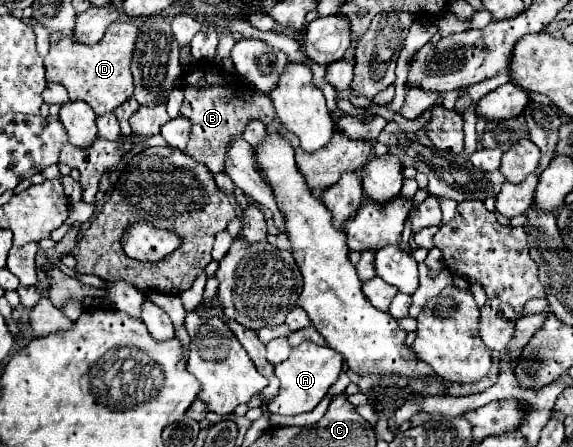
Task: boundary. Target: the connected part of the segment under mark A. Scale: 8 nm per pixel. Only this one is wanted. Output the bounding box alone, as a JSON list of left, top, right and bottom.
[266,342,342,416]

